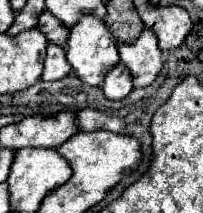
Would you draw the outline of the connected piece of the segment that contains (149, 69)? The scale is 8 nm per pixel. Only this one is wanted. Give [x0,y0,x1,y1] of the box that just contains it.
[117,30,163,88]

